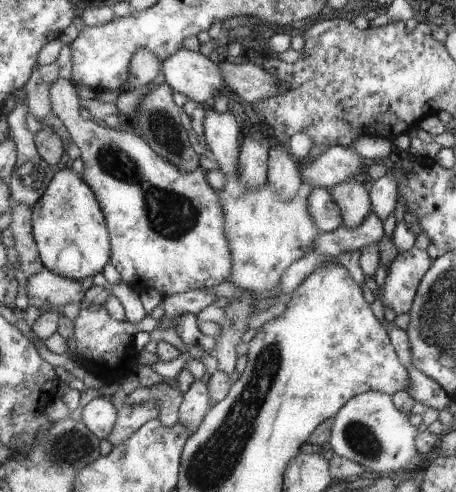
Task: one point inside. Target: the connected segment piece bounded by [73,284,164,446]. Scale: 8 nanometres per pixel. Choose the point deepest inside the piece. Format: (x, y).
(104, 346)

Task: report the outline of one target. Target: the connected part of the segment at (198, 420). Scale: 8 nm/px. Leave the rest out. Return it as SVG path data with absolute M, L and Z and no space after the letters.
M194 379L179 408L179 423L188 428L188 438L200 428L206 413L211 409L208 387L202 379Z

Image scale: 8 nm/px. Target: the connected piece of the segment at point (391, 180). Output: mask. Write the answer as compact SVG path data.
M390 168L379 180L372 182L372 212L384 222L390 214L394 214L398 198L398 182L396 182L396 176Z

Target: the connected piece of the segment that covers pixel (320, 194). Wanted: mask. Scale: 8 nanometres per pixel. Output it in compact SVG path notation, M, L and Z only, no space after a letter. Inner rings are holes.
M312 187L308 198L312 220L315 220L316 228L319 228L320 233L332 232L338 226L342 226L340 210L336 202L332 200L329 189Z

